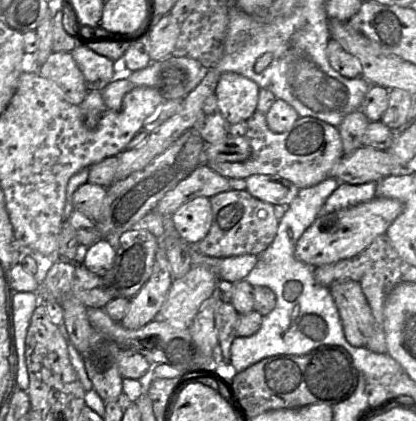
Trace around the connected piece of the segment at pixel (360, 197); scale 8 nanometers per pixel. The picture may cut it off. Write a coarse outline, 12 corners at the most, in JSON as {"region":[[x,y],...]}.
{"region":[[341,182],[318,217],[375,198],[376,183]]}

